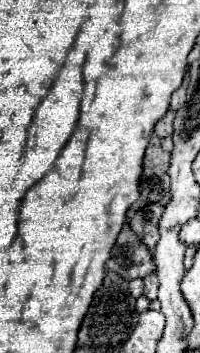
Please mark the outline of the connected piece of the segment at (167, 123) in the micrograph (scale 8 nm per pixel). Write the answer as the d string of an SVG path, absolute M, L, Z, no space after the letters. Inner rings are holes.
M169 110L169 112L155 124L155 134L157 134L159 138L167 138L167 136L173 134L173 118L175 118L175 114Z

